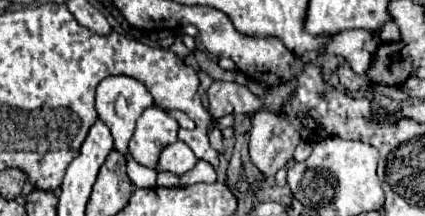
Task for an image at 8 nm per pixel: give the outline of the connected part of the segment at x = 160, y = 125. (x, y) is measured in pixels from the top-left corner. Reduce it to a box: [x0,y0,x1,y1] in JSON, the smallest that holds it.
[130,107,178,169]

